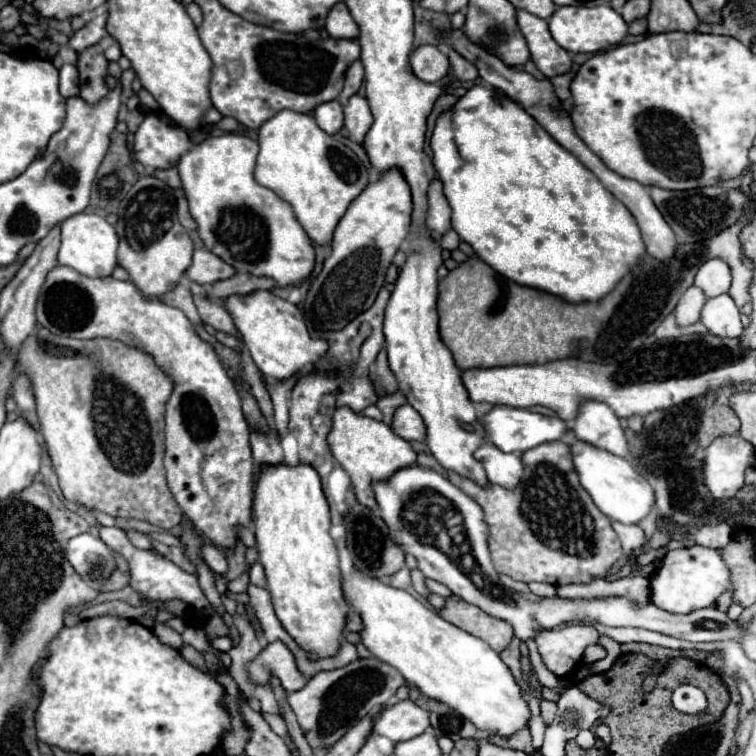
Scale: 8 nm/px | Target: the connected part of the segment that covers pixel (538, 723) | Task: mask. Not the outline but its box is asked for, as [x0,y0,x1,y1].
[528,696,546,750]

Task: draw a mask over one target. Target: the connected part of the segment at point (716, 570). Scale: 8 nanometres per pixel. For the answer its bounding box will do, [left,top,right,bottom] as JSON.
[650,546,730,614]

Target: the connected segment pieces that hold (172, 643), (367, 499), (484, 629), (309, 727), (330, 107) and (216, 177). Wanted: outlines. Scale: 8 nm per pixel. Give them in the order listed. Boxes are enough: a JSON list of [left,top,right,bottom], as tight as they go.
[[156,622,184,650],[328,410,416,510],[440,596,514,652],[286,658,406,752],[314,100,344,134],[178,134,314,288]]

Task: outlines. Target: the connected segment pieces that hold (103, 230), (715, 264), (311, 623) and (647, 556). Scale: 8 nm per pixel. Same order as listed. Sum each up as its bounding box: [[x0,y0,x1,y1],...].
[[58,212,118,278],[696,258,732,298],[254,466,348,660],[636,548,664,567]]

